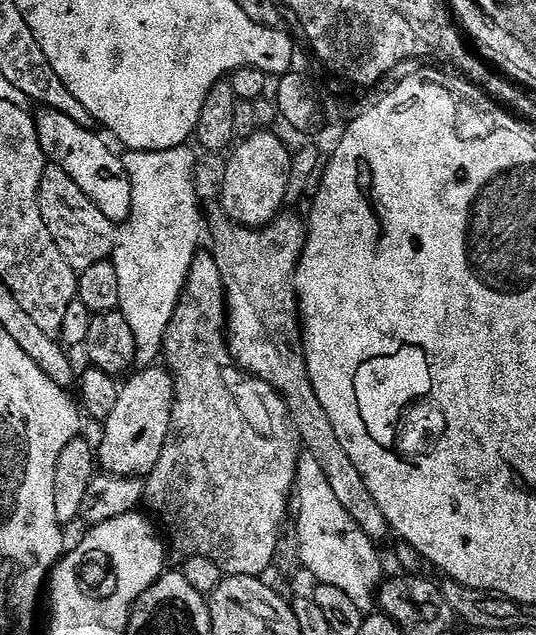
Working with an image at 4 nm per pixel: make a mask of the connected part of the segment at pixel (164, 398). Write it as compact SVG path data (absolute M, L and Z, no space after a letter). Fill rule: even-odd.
M166 368L149 369L122 386L121 394L116 398L114 405L117 403L105 425L100 448L103 455L125 453L121 463L127 465L127 439L131 439L131 435L135 435L135 439L139 439L139 435L151 435L151 439L170 440L173 431L172 409L177 400L177 381L173 378L174 374Z

